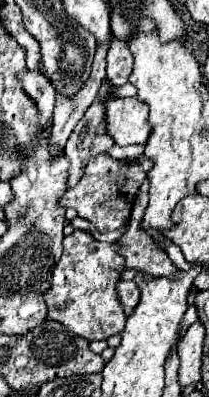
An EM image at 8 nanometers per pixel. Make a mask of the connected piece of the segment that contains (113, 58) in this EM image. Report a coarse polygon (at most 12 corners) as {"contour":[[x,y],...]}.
{"contour":[[113,41],[106,78],[125,85],[133,63],[127,43]]}

